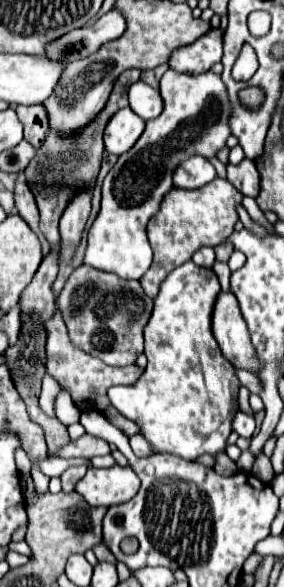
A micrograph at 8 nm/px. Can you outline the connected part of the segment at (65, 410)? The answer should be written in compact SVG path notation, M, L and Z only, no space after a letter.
M61 390L59 398L57 398L57 404L55 404L55 410L57 410L57 418L59 418L65 426L69 426L69 424L73 424L73 422L79 422L81 412L79 412L79 408L75 406L75 402L71 400L69 392Z

